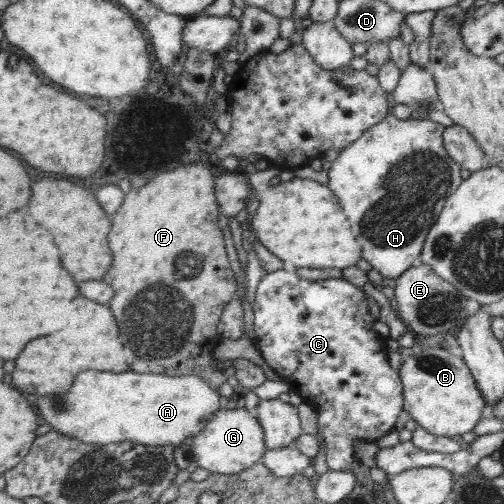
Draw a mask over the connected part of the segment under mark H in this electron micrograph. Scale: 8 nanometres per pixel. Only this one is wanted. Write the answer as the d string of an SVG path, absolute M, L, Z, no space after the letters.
M389 112L378 124L374 124L372 128L365 130L362 136L358 138L353 144L346 146L344 150L340 151L336 161L331 164L331 168L328 172L328 189L338 198L338 204L342 204L342 211L344 215L350 221L350 227L352 228L352 234L356 236L358 244L362 251L361 258L367 260L374 270L378 270L382 276L386 278L397 279L403 272L406 272L409 268L414 268L421 265L423 262L419 259L421 250L426 240L427 234L430 232L430 228L436 224L438 216L440 216L446 199L456 192L458 186L463 182L461 176L462 168L450 158L446 153L443 146L443 132L445 126L434 121L417 120L417 119L398 119L396 116Z

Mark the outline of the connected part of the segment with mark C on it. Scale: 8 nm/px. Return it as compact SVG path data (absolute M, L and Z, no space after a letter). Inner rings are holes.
M287 266L282 270L264 273L258 288L256 288L256 300L253 306L253 325L255 346L260 350L262 358L266 364L278 373L284 383L289 383L292 389L301 396L304 402L311 405L318 415L318 433L324 438L326 443L326 462L330 470L350 471L359 466L357 458L354 456L354 441L375 441L386 434L394 431L398 416L403 410L404 397L402 396L402 381L399 372L395 372L388 363L388 349L385 345L386 336L382 336L373 328L374 319L368 310L368 296L361 288L346 281L343 277L334 277L326 280L310 281L300 278L293 268Z

